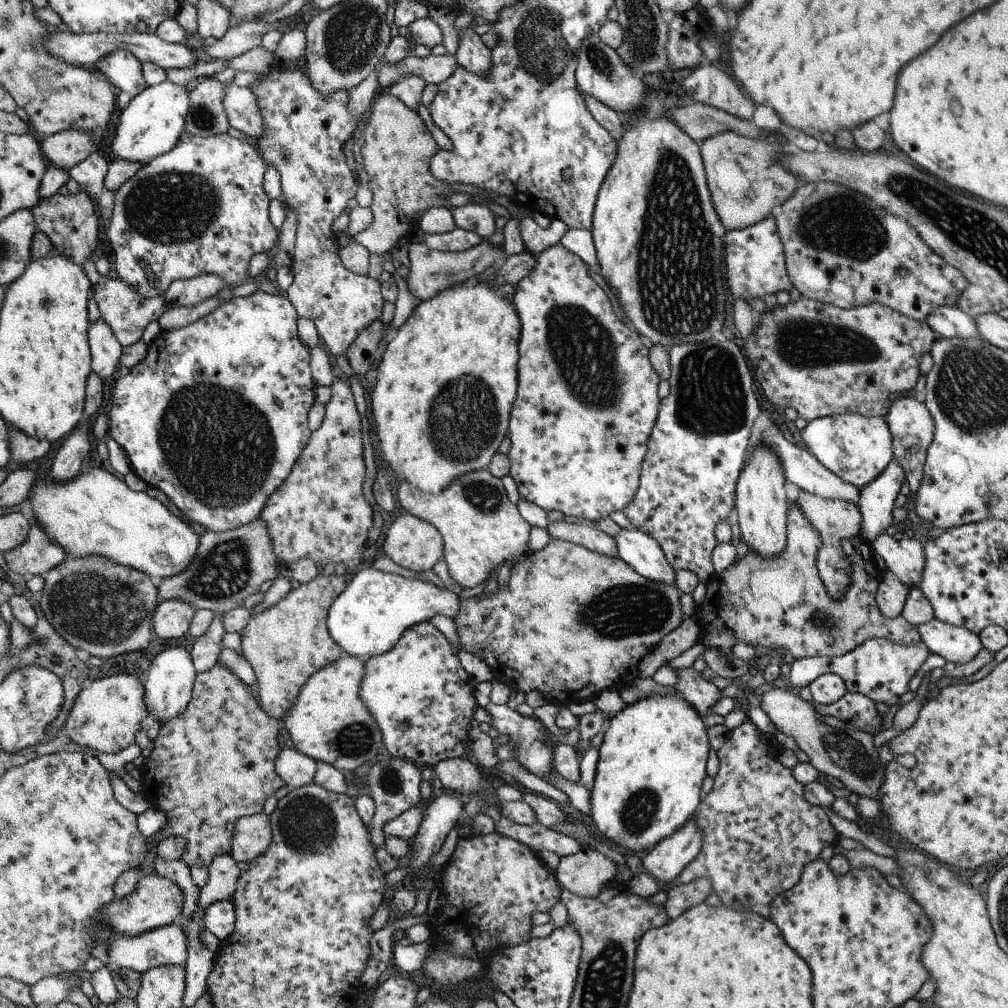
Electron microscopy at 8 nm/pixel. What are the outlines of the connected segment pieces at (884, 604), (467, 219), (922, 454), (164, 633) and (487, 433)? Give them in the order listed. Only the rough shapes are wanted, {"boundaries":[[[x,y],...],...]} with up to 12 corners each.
{"boundaries":[[[887,570],[876,593],[880,612],[902,615],[909,589]],[[468,204],[451,211],[458,228],[488,239],[497,218],[487,205]],[[914,396],[892,402],[885,419],[895,459],[914,496],[935,431]],[[162,601],[153,618],[155,638],[174,640],[189,631],[195,610]],[[476,279],[422,301],[370,395],[382,458],[437,495],[488,470],[521,322]]]}

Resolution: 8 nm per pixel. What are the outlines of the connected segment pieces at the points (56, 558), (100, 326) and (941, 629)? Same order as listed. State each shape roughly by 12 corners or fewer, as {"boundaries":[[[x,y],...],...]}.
{"boundaries":[[[39,522],[5,554],[17,575],[45,576],[66,560]],[[90,323],[94,373],[110,378],[122,356],[113,327]],[[936,618],[917,626],[934,662],[970,662],[979,635]]]}

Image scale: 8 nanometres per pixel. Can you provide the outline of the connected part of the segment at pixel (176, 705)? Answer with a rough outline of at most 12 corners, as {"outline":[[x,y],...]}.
{"outline":[[165,649],[145,672],[145,705],[162,725],[192,700],[197,669]]}

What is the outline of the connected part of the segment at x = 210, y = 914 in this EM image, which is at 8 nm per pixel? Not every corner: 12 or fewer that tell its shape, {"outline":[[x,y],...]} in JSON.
{"outline":[[218,900],[204,928],[224,942],[235,931],[235,908]]}

